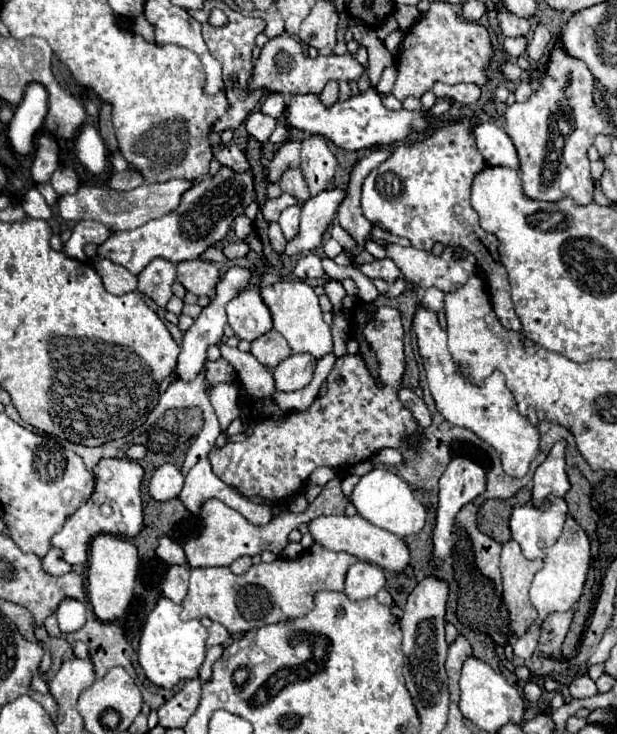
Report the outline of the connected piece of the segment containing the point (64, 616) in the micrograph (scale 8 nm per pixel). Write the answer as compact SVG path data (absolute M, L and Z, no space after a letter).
M64 600L58 610L56 610L56 618L58 618L58 624L60 624L60 630L64 634L68 632L76 632L84 626L86 622L86 606L82 602L76 602L76 600Z

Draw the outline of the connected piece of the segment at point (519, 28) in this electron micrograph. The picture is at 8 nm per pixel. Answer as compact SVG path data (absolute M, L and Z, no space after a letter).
M500 4L500 8L496 10L498 16L498 24L504 32L504 36L526 36L530 32L530 22L528 18L520 18L516 14L510 14L504 10L504 6Z

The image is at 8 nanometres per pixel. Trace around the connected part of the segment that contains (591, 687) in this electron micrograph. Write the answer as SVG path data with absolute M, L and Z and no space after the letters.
M584 674L584 676L578 676L570 682L570 694L572 698L592 698L594 694L598 694L598 688L596 688L596 682Z

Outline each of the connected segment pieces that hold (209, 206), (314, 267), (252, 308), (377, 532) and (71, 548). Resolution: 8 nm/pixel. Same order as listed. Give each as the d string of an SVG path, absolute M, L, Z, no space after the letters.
M222 168L216 176L196 182L182 196L180 206L172 214L166 214L164 218L158 220L150 220L148 224L138 226L134 230L112 232L110 238L98 246L94 258L108 258L114 264L124 266L132 274L140 274L150 264L150 260L158 256L174 264L182 260L194 260L208 246L226 238L230 224L236 220L236 216L244 214L244 206L248 206L252 200L254 200L252 174L250 172L236 174L230 168Z
M308 254L308 256L302 256L294 268L294 274L296 278L304 280L304 278L322 278L324 276L324 270L322 270L322 264L320 264L320 258L314 256L314 254Z
M244 290L226 304L228 324L240 340L256 340L272 330L272 318L258 290Z
M318 516L316 520L310 522L310 534L314 536L314 540L318 544L322 544L328 550L348 552L348 554L356 556L358 560L366 560L388 572L400 574L408 566L410 552L408 552L408 546L404 544L404 540L392 532L386 532L386 530L370 524L368 520L364 520L360 516Z
M128 458L100 460L94 466L94 476L96 476L94 494L64 522L64 528L52 538L52 546L64 550L64 560L68 564L86 564L90 542L98 534L132 538L142 528L142 498L140 498L140 486L144 476L142 466Z

